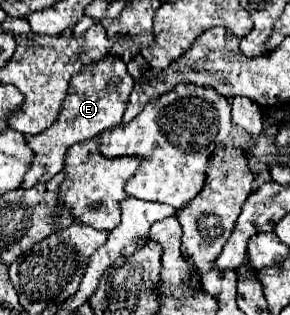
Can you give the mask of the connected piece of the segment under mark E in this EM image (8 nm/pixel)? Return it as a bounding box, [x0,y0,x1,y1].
[20,57,134,189]

